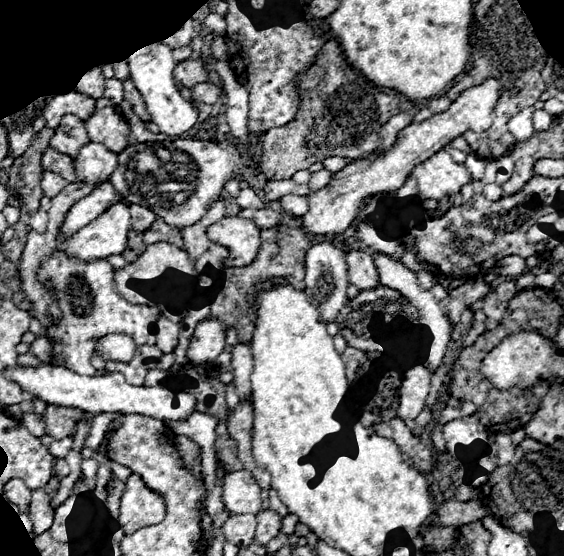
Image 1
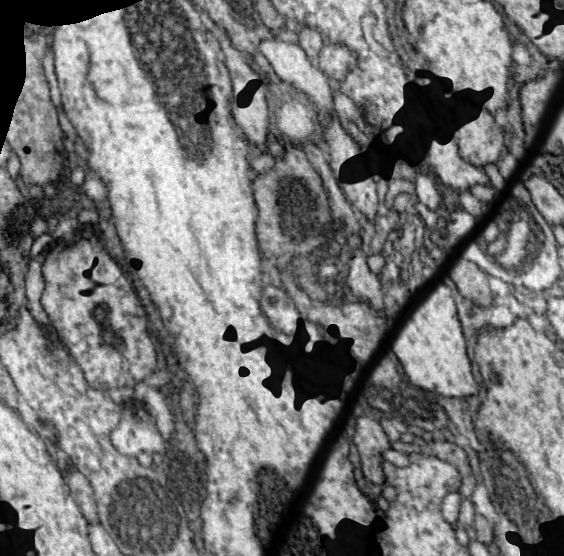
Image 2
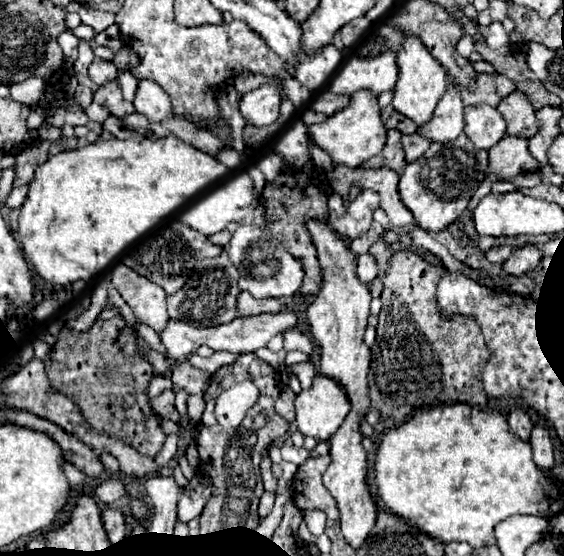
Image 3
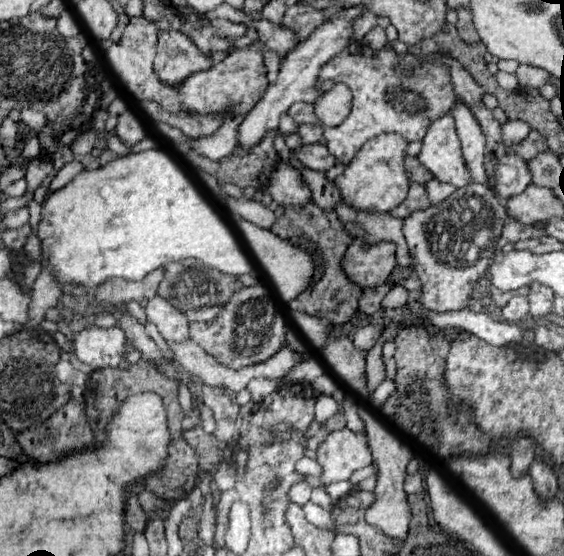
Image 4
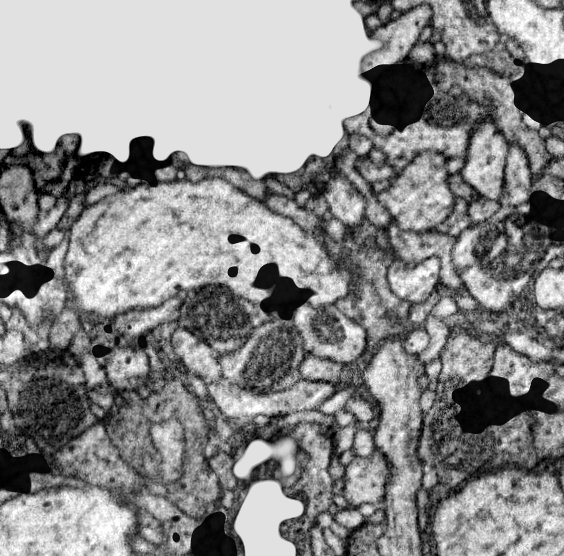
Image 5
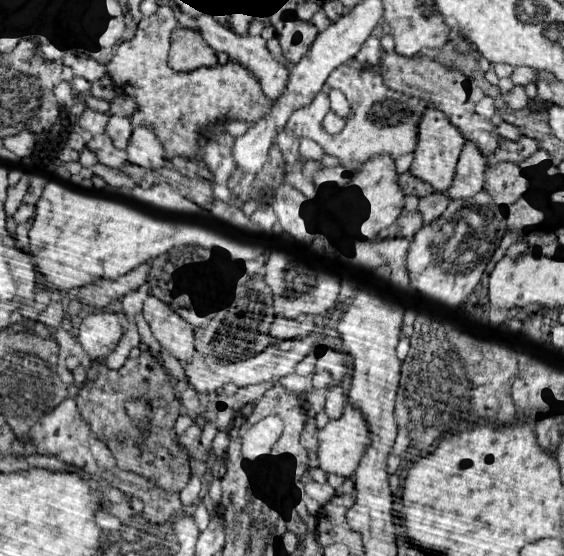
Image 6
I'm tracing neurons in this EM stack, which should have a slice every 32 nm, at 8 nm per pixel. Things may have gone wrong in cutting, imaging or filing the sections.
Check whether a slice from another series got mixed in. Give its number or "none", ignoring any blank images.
2

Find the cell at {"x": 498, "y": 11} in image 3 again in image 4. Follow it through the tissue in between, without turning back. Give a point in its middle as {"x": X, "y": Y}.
{"x": 529, "y": 77}

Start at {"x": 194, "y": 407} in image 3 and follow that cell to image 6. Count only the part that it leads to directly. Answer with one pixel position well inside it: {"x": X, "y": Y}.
{"x": 221, "y": 444}

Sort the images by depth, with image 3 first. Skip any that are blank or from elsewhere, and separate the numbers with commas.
3, 6, 5, 1, 4

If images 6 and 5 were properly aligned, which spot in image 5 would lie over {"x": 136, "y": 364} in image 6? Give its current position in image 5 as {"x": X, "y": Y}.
{"x": 165, "y": 393}

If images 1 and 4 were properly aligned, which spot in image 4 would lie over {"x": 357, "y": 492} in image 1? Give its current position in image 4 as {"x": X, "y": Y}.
{"x": 109, "y": 225}

